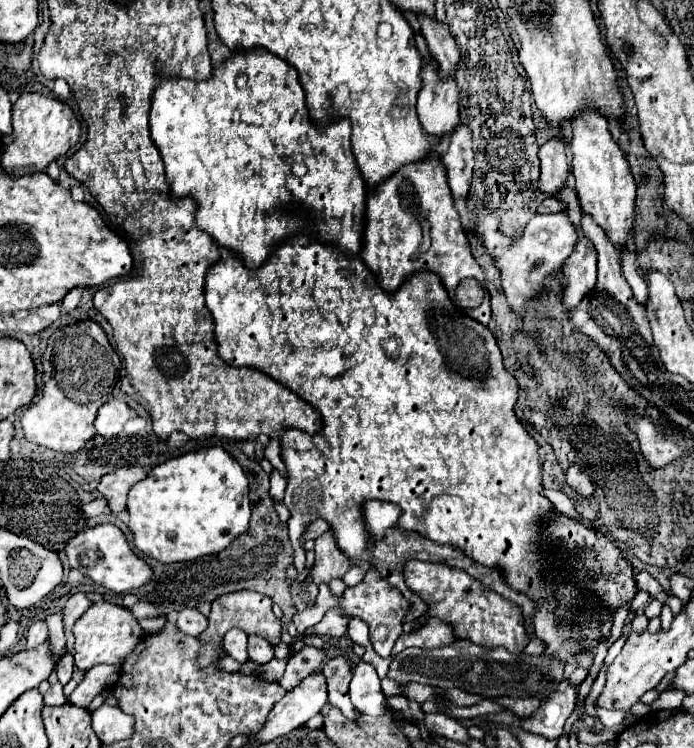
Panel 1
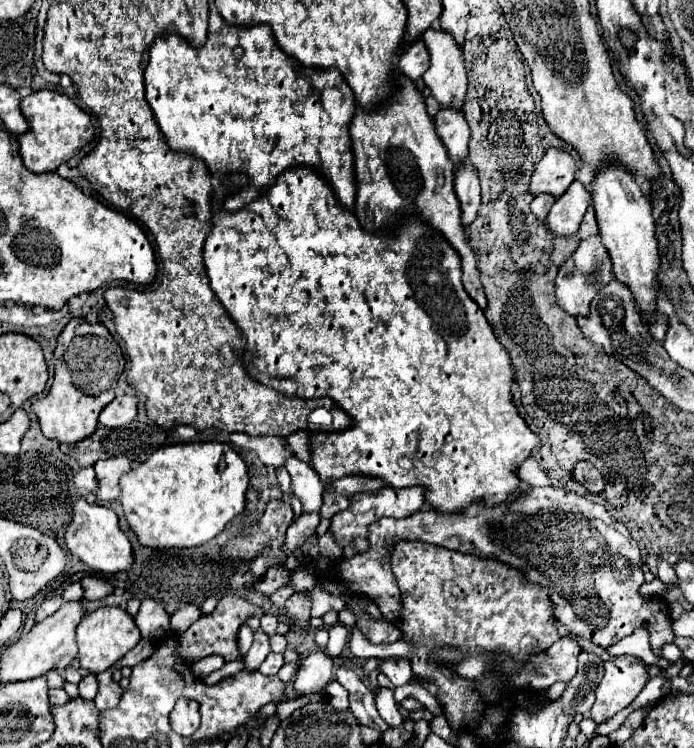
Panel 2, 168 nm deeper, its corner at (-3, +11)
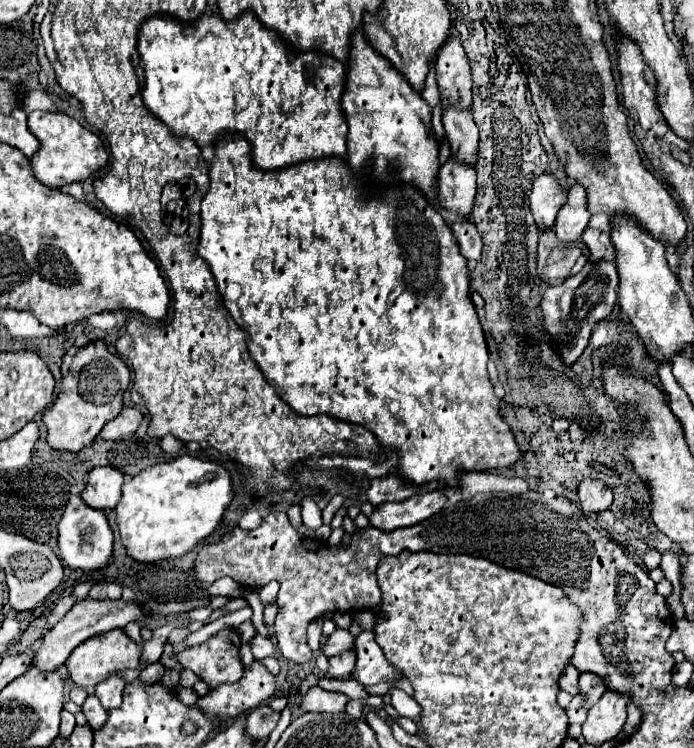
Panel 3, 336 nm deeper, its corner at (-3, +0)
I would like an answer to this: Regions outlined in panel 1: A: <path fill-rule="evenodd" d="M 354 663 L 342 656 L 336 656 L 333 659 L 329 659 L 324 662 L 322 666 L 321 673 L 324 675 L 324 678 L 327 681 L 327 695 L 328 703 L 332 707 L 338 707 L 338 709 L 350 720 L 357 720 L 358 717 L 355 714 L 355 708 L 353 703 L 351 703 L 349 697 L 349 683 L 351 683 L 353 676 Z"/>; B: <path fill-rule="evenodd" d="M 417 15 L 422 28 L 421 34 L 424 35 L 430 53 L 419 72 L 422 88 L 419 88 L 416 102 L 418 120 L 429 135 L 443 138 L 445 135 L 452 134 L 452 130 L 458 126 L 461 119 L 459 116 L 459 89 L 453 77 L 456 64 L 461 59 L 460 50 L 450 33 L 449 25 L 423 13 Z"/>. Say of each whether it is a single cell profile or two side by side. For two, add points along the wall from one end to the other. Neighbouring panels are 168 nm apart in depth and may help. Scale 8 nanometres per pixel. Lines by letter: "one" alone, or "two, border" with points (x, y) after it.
A: one
B: two, border (430, 54), (437, 62), (439, 70), (444, 75), (452, 76)

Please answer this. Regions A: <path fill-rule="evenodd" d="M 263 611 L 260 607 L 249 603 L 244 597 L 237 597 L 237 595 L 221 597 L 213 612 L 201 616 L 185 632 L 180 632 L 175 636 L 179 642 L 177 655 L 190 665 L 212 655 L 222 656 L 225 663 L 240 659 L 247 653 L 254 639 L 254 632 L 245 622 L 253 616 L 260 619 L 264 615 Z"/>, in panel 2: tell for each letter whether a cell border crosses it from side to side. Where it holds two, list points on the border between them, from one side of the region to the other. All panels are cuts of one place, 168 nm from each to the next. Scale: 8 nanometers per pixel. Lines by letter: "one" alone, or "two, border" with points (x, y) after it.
A: two, border (245, 624), (237, 633), (237, 649), (241, 655)

